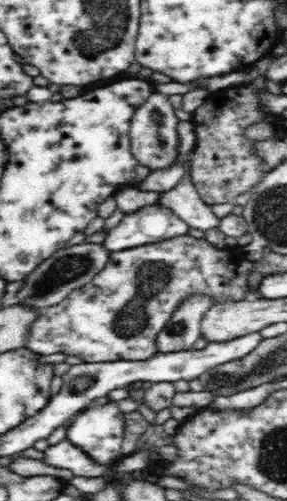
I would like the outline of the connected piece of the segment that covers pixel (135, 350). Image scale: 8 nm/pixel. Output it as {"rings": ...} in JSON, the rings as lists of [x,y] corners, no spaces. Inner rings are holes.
{"rings":[[[188,234],[112,252],[103,270],[93,280],[73,289],[59,304],[41,311],[41,316],[30,325],[27,347],[39,354],[60,352],[65,356],[76,356],[87,363],[151,358],[156,352],[156,336],[189,297],[207,295],[213,304],[250,298],[253,289],[249,287],[248,277],[256,263],[245,256],[243,247],[237,250],[217,248],[204,238]]]}

